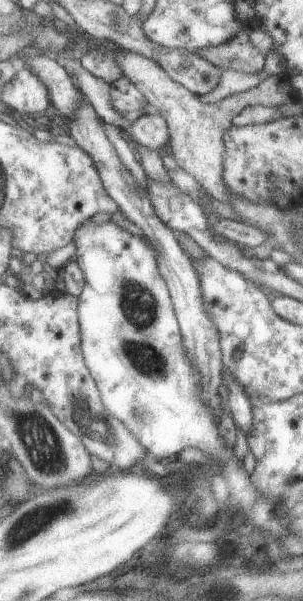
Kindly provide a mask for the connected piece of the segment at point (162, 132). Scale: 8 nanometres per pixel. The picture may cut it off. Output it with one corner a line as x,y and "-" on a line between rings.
150,107
151,113
145,117
139,117
129,126
130,137
133,141
145,149
153,149
153,153
160,151
164,153
163,148
168,147
169,131
167,121
161,113
157,113

